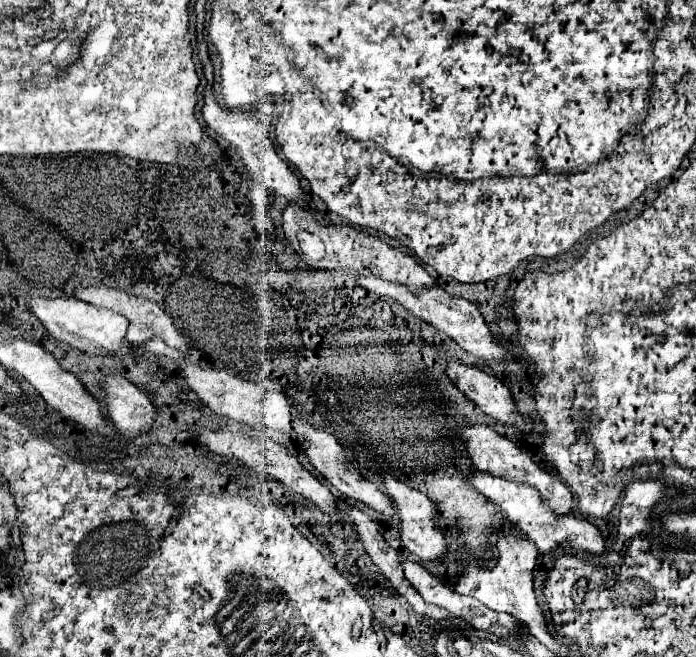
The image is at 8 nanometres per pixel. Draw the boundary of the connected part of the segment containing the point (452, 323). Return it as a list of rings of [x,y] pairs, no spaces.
[[[363,270],[363,272],[357,272],[355,274],[355,280],[359,286],[367,288],[369,292],[375,292],[379,296],[389,296],[393,300],[397,300],[399,304],[403,304],[403,308],[411,310],[415,316],[423,318],[425,322],[433,324],[437,330],[445,332],[451,340],[455,340],[463,350],[475,354],[477,358],[483,358],[483,360],[489,360],[489,362],[501,362],[505,358],[509,358],[509,354],[499,348],[495,342],[493,342],[493,336],[489,332],[489,326],[485,324],[483,316],[479,314],[477,306],[467,302],[467,300],[461,300],[461,298],[453,298],[449,296],[443,288],[439,286],[431,286],[431,288],[423,288],[423,292],[417,296],[413,292],[409,292],[409,288],[405,284],[399,284],[399,282],[389,282],[389,280],[381,280],[377,276],[373,276],[371,270]]]

